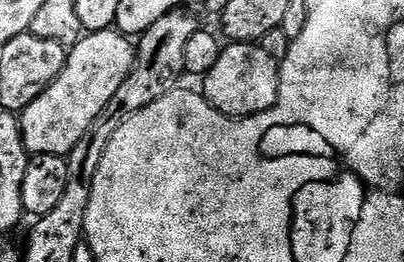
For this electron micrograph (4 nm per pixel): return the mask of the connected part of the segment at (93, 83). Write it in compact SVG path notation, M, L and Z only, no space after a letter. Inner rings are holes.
M103 30L83 35L77 44L69 49L64 70L20 114L22 137L26 151L35 155L56 154L67 157L70 151L88 134L92 122L112 102L116 90L120 90L124 78L130 76L134 65L135 45L129 35L117 30Z

